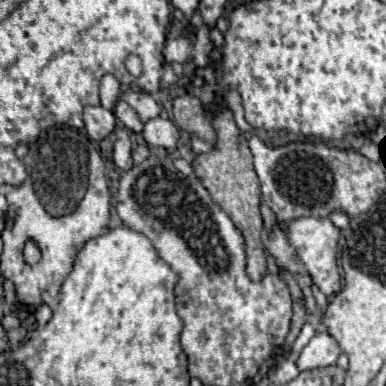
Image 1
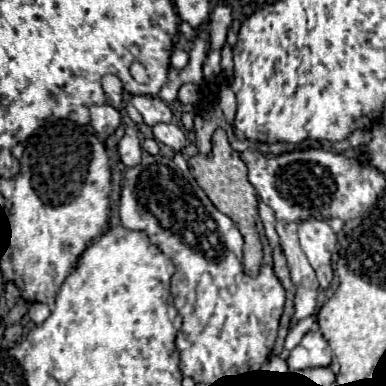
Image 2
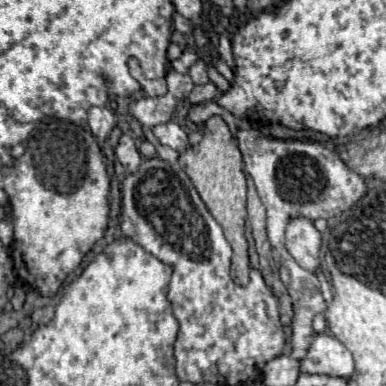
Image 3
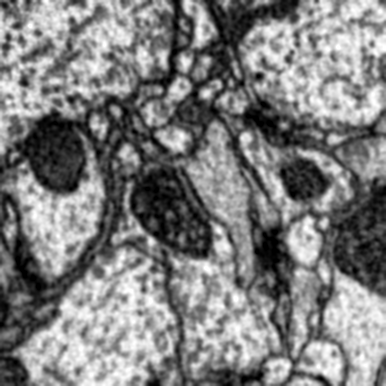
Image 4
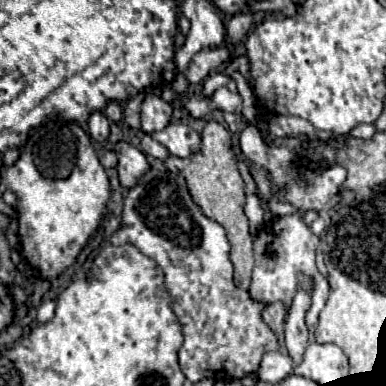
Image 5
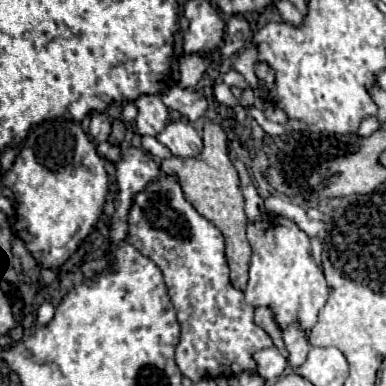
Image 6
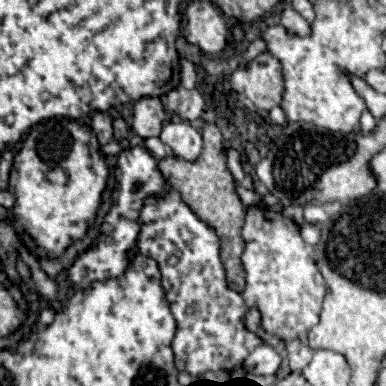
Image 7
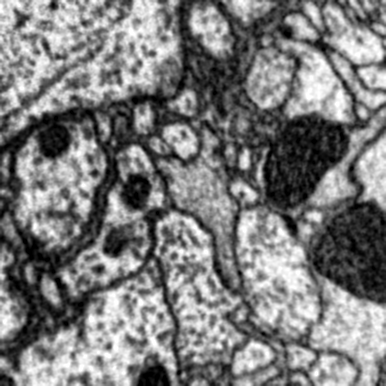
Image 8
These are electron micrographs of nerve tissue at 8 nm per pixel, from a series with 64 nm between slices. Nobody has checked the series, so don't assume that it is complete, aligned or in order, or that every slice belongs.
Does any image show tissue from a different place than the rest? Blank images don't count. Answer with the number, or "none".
none

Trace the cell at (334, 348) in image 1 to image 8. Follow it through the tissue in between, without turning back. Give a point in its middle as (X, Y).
(335, 376)

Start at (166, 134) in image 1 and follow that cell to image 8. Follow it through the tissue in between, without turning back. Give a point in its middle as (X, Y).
(181, 137)

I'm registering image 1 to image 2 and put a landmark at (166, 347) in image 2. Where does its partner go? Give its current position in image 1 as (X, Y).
(168, 349)

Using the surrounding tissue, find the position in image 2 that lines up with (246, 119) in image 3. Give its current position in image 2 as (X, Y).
(245, 137)

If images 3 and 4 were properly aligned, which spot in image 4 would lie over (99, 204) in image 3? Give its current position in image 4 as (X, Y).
(97, 205)

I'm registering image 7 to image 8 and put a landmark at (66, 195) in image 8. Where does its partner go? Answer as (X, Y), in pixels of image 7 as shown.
(65, 196)

